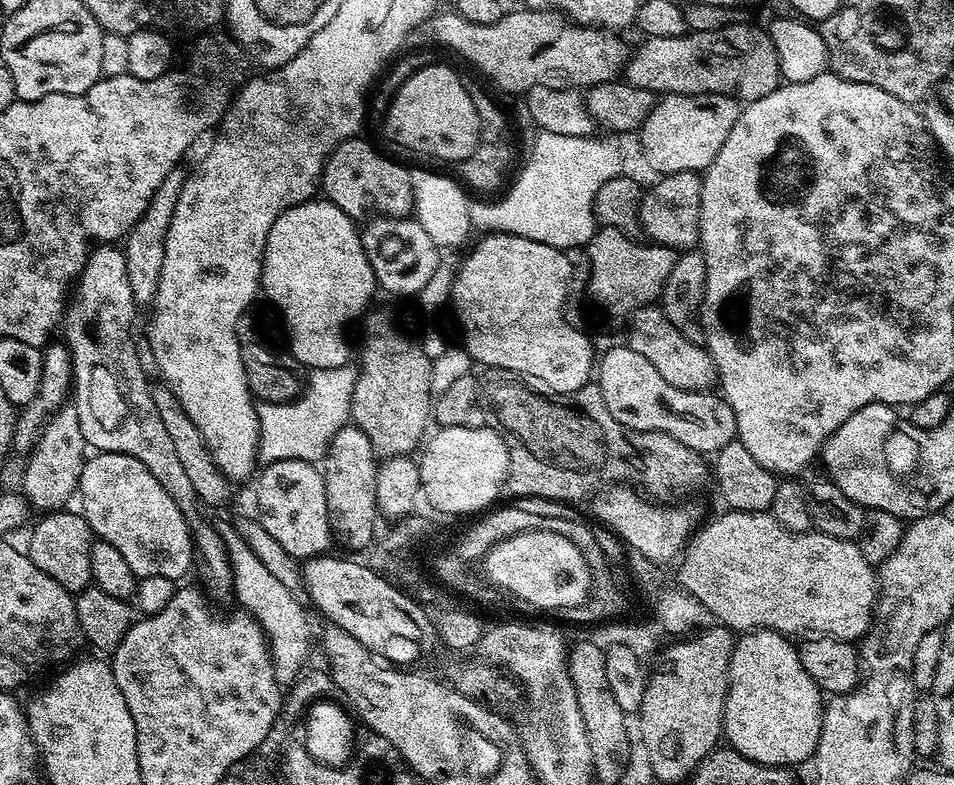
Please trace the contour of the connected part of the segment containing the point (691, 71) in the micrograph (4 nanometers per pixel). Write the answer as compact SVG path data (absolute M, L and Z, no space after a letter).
M733 22L730 25L726 25L725 28L710 30L708 33L689 31L687 34L679 36L678 38L654 38L653 36L649 36L641 39L641 44L638 45L637 48L634 48L634 51L629 55L628 63L624 66L624 71L622 73L623 79L627 81L627 83L638 86L642 90L651 90L653 94L667 94L669 96L705 96L705 94L709 92L710 94L733 96L738 102L766 98L766 94L770 94L774 89L779 88L782 83L778 54L774 50L774 42L768 37L768 33L763 27L755 28L752 24L744 23L745 22Z

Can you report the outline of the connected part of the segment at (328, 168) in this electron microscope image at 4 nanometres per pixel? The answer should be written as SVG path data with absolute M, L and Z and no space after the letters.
M360 139L344 140L329 154L328 161L324 164L322 177L323 195L334 206L338 206L338 210L342 210L350 219L357 222L368 222L373 218L403 220L411 217L416 202L416 190L411 174L402 165L395 164L394 161L380 156L378 149L371 148L366 141Z

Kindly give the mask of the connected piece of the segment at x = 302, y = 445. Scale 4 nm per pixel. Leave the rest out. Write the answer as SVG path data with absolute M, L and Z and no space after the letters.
M349 362L337 368L313 368L307 373L306 387L291 404L260 404L256 417L260 420L261 457L323 461L338 430L349 423L352 395L360 377L360 369Z

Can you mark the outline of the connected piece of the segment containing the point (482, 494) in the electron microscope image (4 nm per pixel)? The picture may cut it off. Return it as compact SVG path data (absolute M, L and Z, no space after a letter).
M463 424L440 428L436 433L433 431L418 456L423 499L428 499L427 503L433 509L447 512L452 518L464 516L467 512L480 514L491 509L497 503L495 500L499 498L500 491L505 491L508 479L506 442L502 442L492 428L472 427Z

